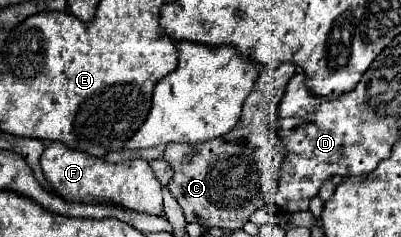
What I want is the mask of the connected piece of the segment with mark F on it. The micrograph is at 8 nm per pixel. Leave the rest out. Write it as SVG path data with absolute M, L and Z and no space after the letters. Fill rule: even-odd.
M50 142L44 150L42 170L54 190L66 200L74 202L118 202L126 208L134 208L136 212L162 216L162 190L158 178L154 178L154 170L142 158L126 162L126 164L110 164L104 158L96 158L86 152L78 152L68 148L62 142Z

